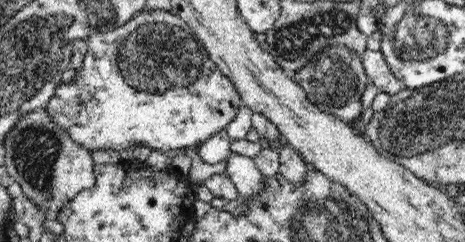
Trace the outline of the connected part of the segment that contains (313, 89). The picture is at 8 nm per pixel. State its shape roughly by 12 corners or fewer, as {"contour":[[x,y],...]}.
{"contour":[[345,46],[325,48],[293,78],[346,122],[370,79]]}

